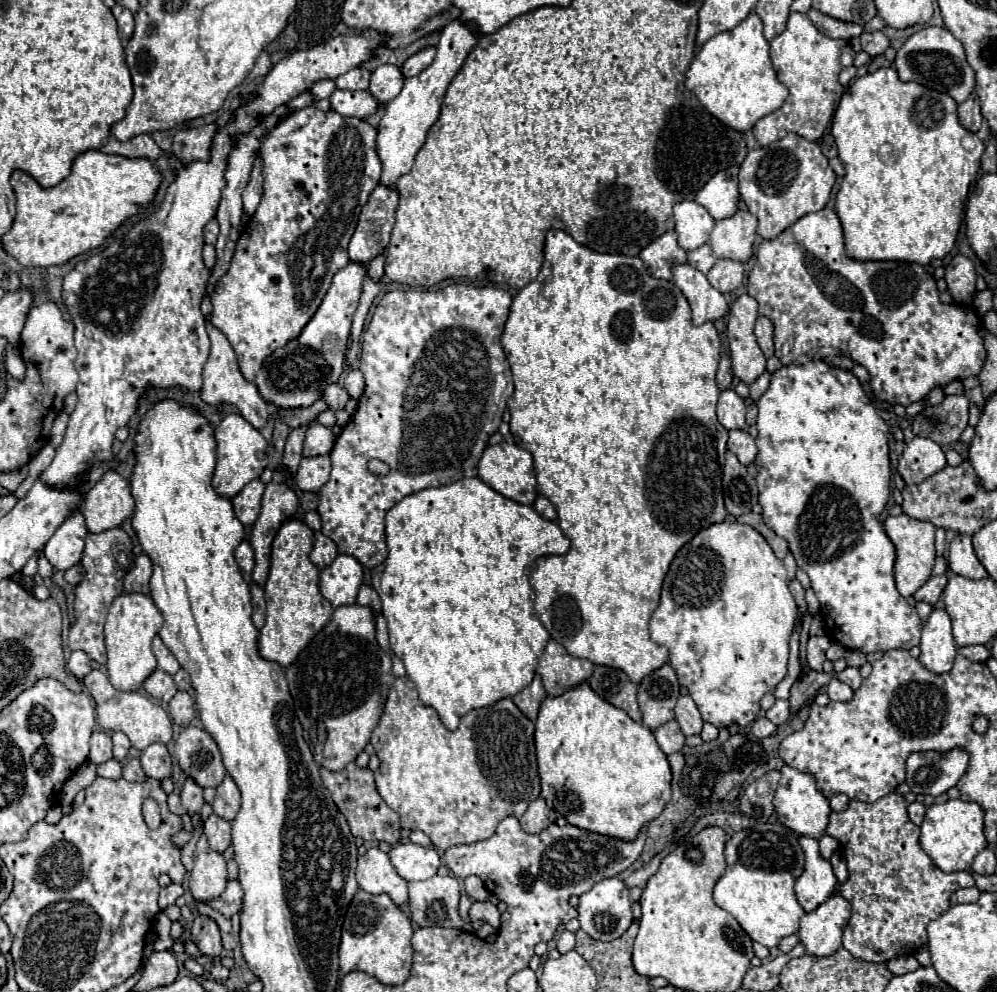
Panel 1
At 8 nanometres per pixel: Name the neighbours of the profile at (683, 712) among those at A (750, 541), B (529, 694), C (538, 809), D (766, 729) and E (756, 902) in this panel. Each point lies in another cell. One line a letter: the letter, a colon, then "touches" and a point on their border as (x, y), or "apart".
A: touches (697, 707)
B: apart
C: apart
D: apart
E: apart

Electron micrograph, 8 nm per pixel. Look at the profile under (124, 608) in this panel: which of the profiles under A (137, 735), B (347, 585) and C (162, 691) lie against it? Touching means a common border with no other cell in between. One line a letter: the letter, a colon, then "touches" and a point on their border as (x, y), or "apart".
A: touches (116, 688)
B: apart
C: touches (147, 678)

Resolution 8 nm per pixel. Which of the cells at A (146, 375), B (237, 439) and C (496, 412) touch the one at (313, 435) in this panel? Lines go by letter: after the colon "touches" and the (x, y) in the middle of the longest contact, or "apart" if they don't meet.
A: apart
B: apart
C: touches (333, 443)

